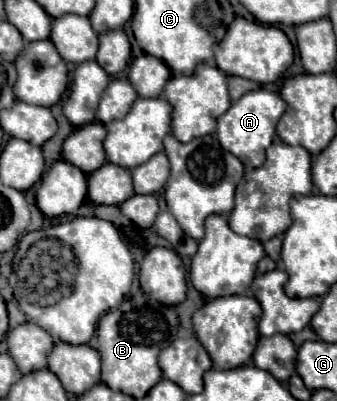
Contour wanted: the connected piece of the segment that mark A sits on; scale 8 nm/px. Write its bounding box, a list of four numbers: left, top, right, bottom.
[216,89,286,167]

